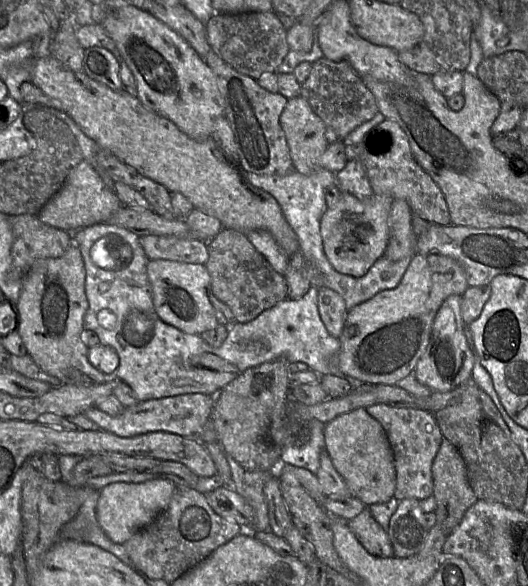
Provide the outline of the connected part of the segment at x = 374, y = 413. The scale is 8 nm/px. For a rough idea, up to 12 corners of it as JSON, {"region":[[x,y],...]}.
{"region":[[387,404],[366,411],[393,451],[394,498],[433,495],[443,439],[434,414]]}

